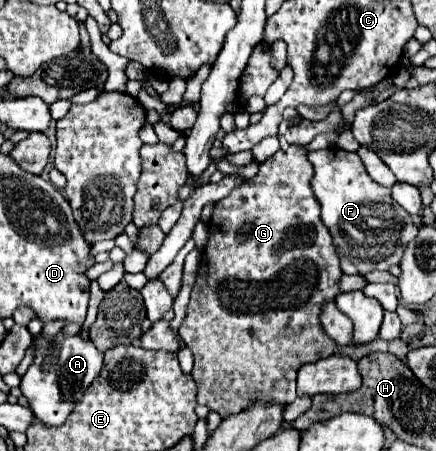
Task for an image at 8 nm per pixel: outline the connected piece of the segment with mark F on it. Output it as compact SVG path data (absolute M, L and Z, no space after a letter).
M331 146L310 151L308 159L314 168L311 188L321 204L321 220L333 236L343 274L365 274L399 264L407 242L417 236L417 224L403 208L391 208L391 188L371 180L357 152Z

